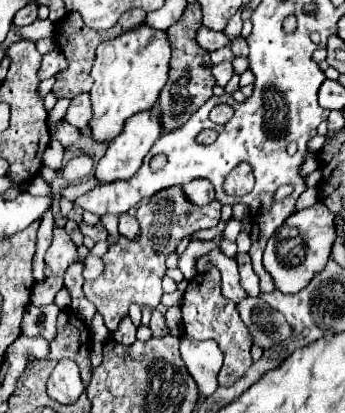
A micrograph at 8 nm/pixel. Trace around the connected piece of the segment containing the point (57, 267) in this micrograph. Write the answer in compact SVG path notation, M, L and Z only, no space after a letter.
M54 229L54 237L52 237L52 245L48 247L46 255L44 255L44 263L50 271L50 275L54 277L62 277L64 271L68 269L70 263L74 263L78 259L76 253L76 245L72 243L72 239L68 237L68 233L64 229Z

